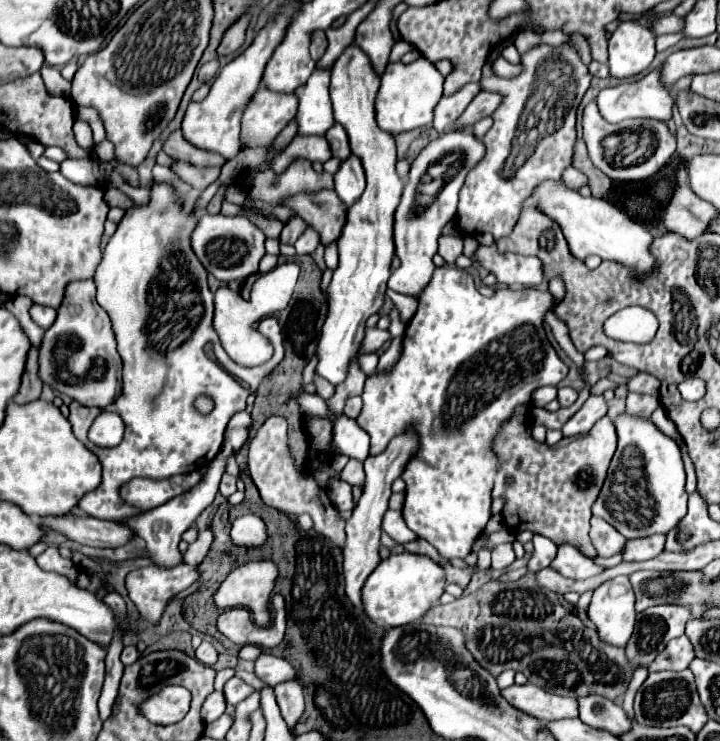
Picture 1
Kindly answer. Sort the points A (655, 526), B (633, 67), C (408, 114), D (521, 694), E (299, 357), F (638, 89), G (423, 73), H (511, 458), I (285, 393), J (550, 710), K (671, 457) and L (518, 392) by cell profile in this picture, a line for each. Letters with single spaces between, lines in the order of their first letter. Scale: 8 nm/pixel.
A K
B
C G
D J
E I
F
H
L

